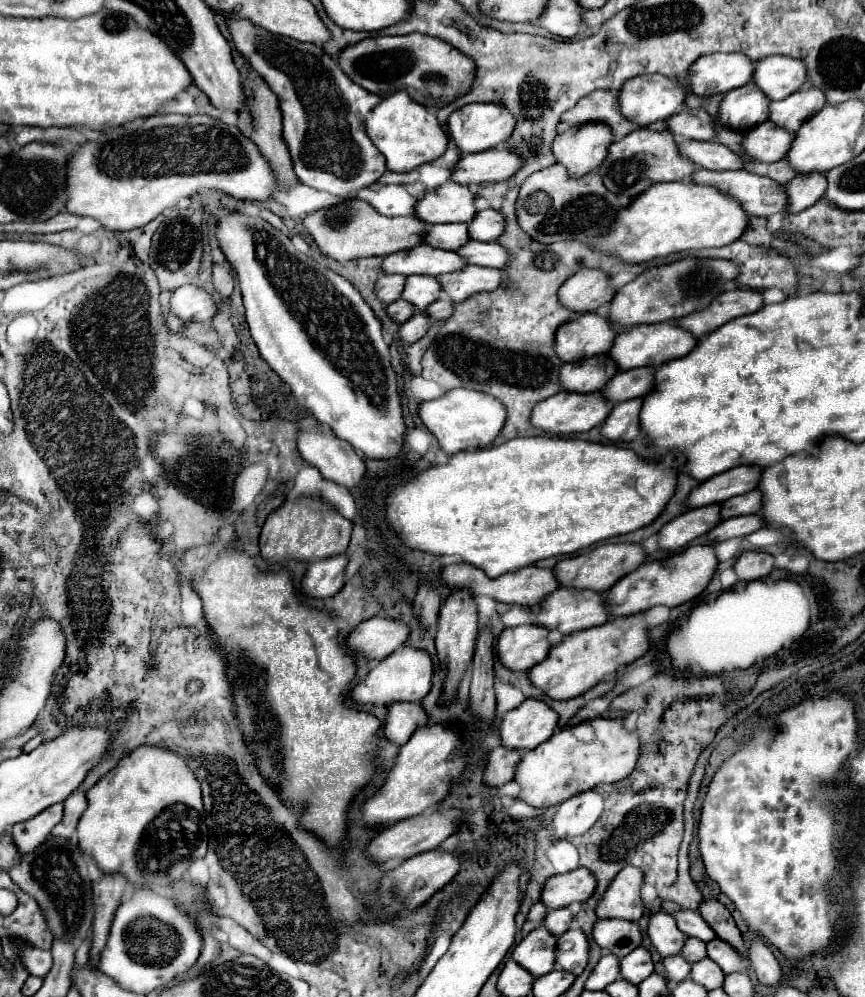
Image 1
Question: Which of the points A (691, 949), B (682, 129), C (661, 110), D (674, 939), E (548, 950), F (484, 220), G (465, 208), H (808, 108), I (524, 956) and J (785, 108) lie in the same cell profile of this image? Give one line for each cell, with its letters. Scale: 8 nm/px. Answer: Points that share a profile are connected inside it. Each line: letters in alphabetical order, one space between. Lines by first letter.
A
B
C
D
E I
F
G
H J

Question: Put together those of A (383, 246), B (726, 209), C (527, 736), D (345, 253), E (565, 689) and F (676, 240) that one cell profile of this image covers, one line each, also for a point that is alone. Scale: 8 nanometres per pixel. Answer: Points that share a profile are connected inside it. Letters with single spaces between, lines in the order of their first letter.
A D
B F
C
E

